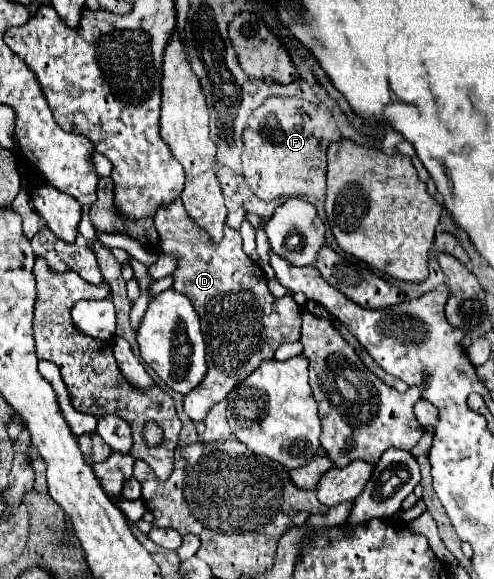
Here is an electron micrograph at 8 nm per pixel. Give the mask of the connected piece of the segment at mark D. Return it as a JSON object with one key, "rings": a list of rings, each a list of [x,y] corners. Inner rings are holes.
{"rings":[[[175,198],[169,206],[161,206],[153,220],[161,236],[159,250],[163,254],[177,254],[179,258],[179,266],[173,272],[173,288],[191,298],[201,318],[209,370],[203,382],[185,396],[183,408],[193,422],[203,422],[207,412],[217,402],[225,400],[227,394],[263,362],[263,358],[273,358],[283,342],[299,340],[301,306],[291,294],[285,294],[283,298],[271,296],[263,270],[243,252],[239,230],[225,224],[223,240],[213,242],[205,230],[195,226],[195,220],[181,204],[181,198]]]}

